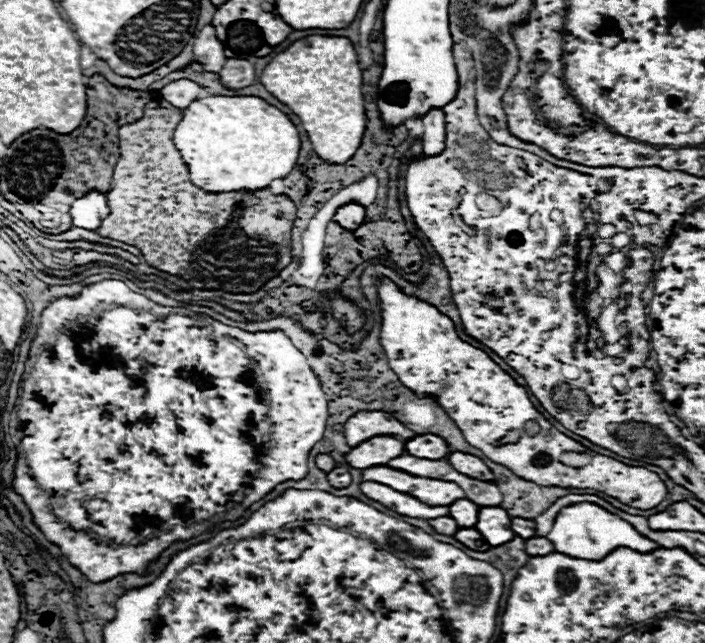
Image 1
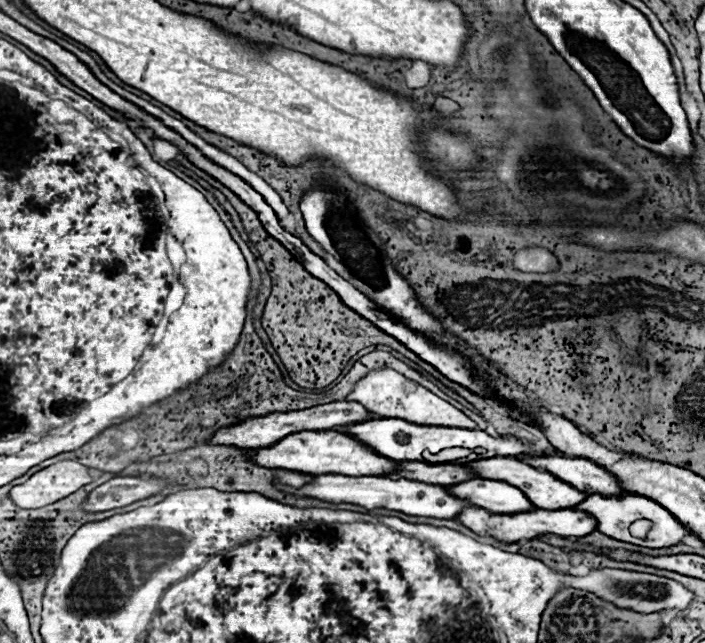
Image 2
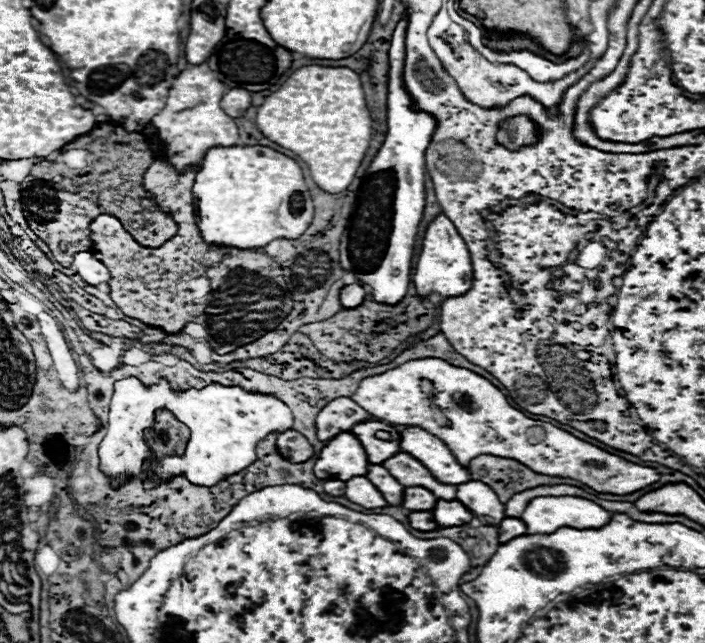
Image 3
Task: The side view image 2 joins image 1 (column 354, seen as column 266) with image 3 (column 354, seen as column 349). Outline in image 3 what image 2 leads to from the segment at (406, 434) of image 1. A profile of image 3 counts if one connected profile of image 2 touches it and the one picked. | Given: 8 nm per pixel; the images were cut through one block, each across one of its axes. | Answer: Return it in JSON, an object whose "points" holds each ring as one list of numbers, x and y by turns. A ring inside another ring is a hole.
{"points":[[338,398,326,404,316,416,318,440,330,440,340,432,350,432,358,422,366,422,372,416,360,408,352,398]]}

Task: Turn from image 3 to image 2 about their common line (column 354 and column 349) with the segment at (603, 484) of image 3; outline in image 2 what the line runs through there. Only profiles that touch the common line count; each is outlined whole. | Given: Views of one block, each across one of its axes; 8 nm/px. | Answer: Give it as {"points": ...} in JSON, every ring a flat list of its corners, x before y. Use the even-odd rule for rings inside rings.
{"points":[[378,368,378,370,368,372,366,376,362,376,356,382,354,390,346,396,346,400,362,404,366,410,370,410,372,414,376,414,380,418,402,418,406,422,426,424,426,426,476,428,476,424,466,414,462,414,458,408,454,408,446,400,438,398,436,394,426,390,424,386,408,380,406,376,402,376,400,372,396,372,392,368]]}

